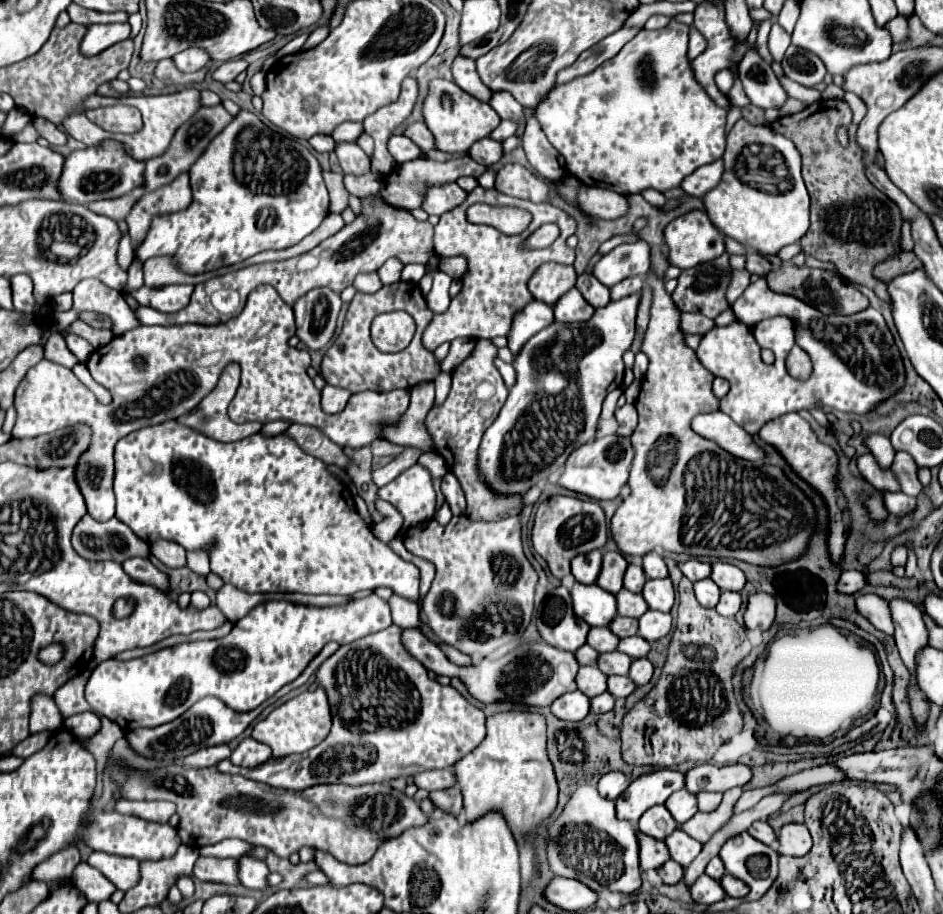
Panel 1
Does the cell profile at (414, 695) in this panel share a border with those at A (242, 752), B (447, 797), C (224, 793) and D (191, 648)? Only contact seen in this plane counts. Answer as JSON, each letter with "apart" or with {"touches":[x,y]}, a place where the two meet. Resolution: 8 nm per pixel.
{"A":{"touches":[248,767]},"B":"apart","C":{"touches":[297,789]},"D":{"touches":[366,635]}}

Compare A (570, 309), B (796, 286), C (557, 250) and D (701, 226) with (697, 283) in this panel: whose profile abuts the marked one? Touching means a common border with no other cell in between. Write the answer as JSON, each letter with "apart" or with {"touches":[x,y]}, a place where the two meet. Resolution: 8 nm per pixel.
{"A":"apart","B":"apart","C":"apart","D":{"touches":[703,261]}}

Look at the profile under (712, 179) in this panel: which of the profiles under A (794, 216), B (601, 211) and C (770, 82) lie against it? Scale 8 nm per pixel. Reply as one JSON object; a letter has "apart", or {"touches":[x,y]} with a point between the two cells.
{"A":{"touches":[720,180]},"B":"apart","C":"apart"}

